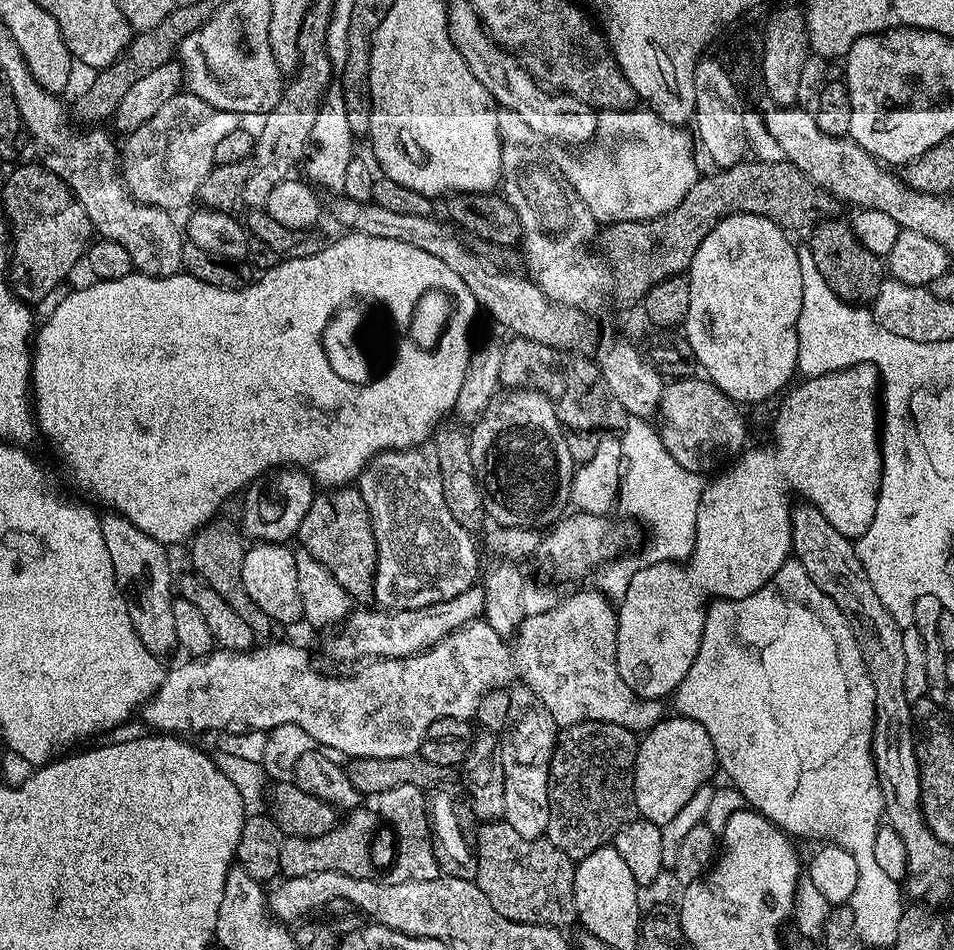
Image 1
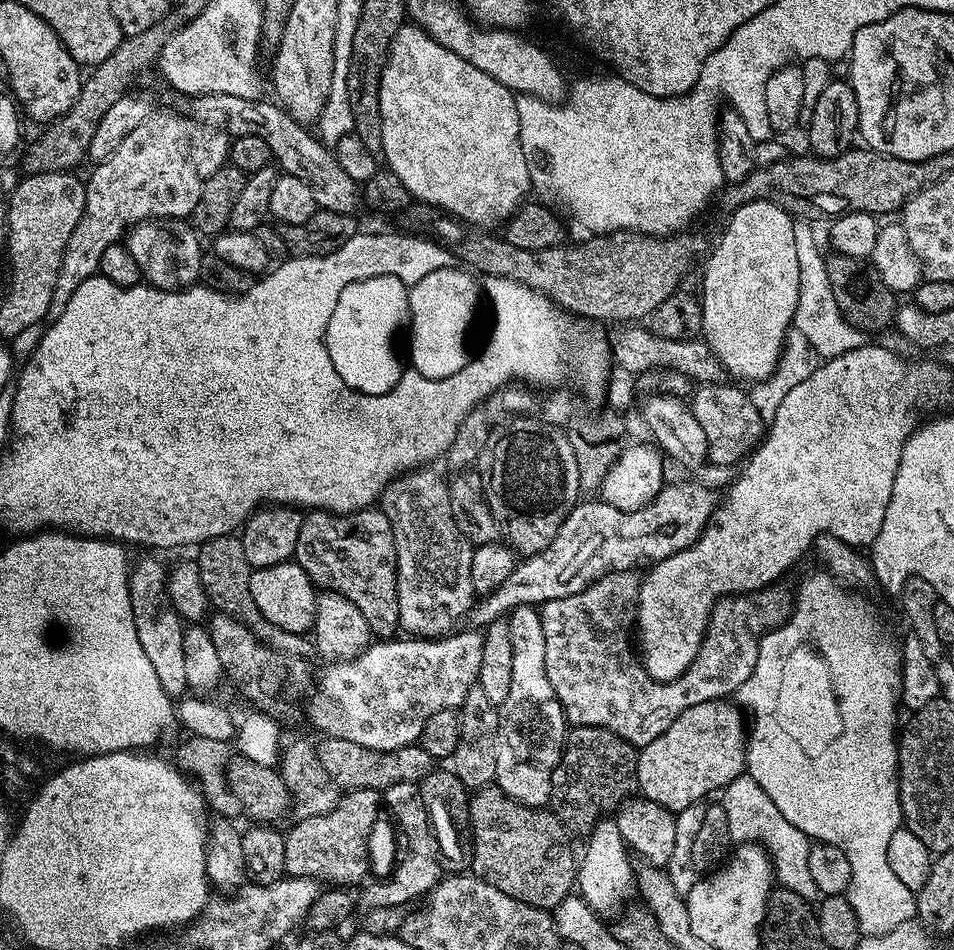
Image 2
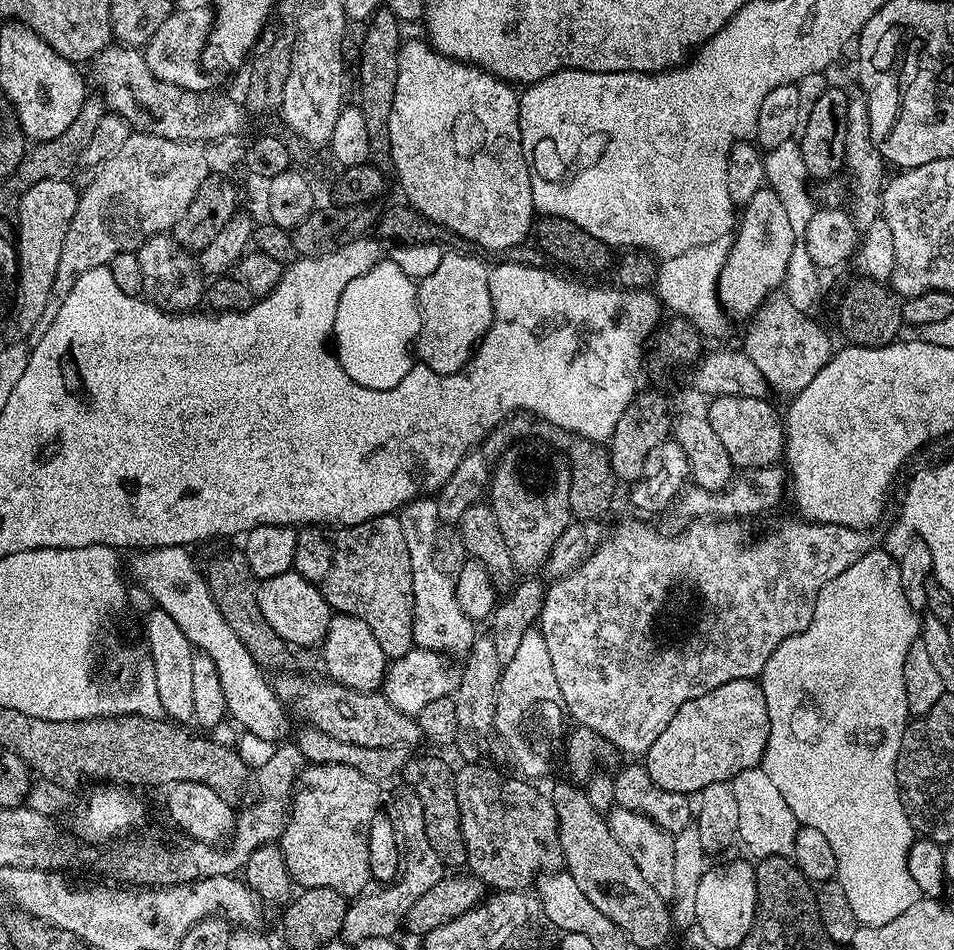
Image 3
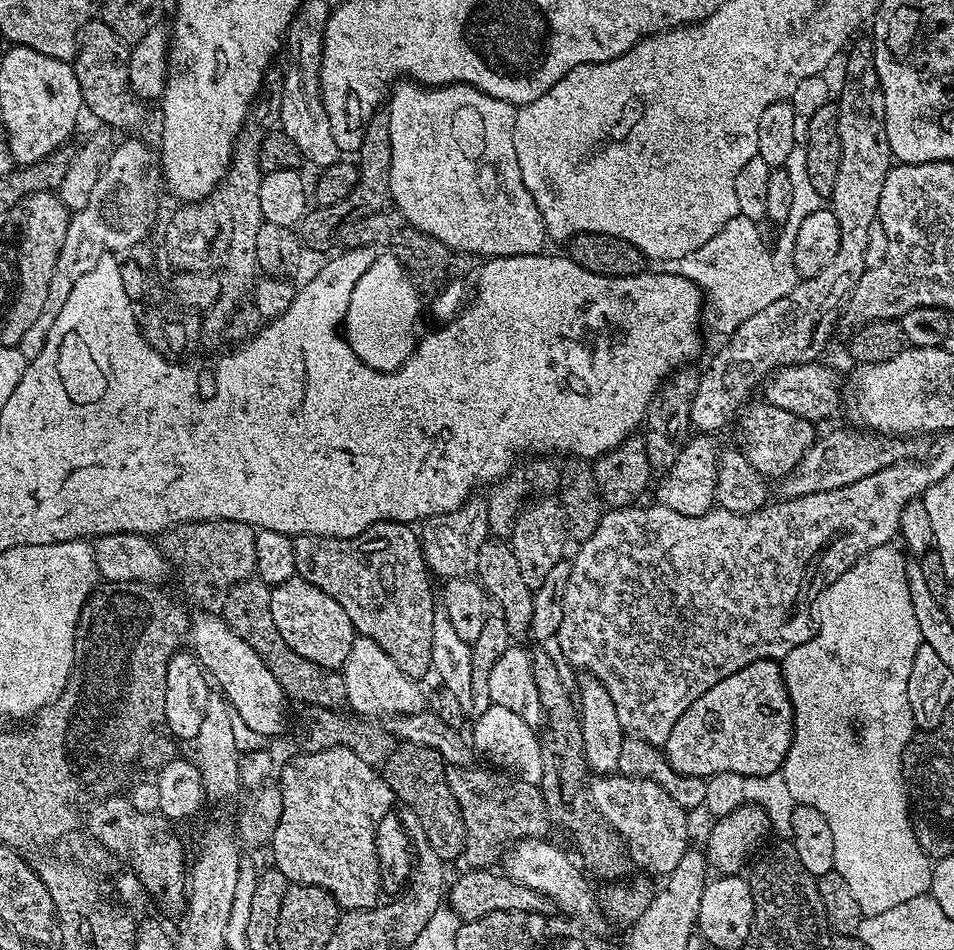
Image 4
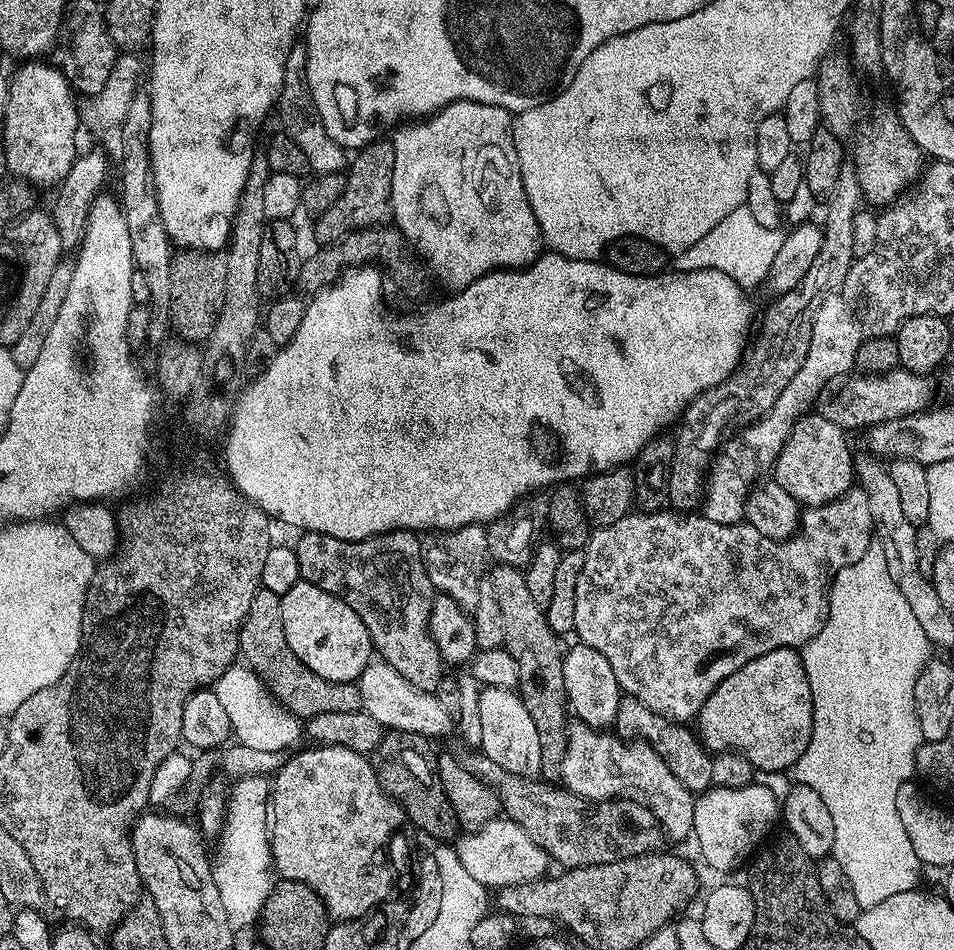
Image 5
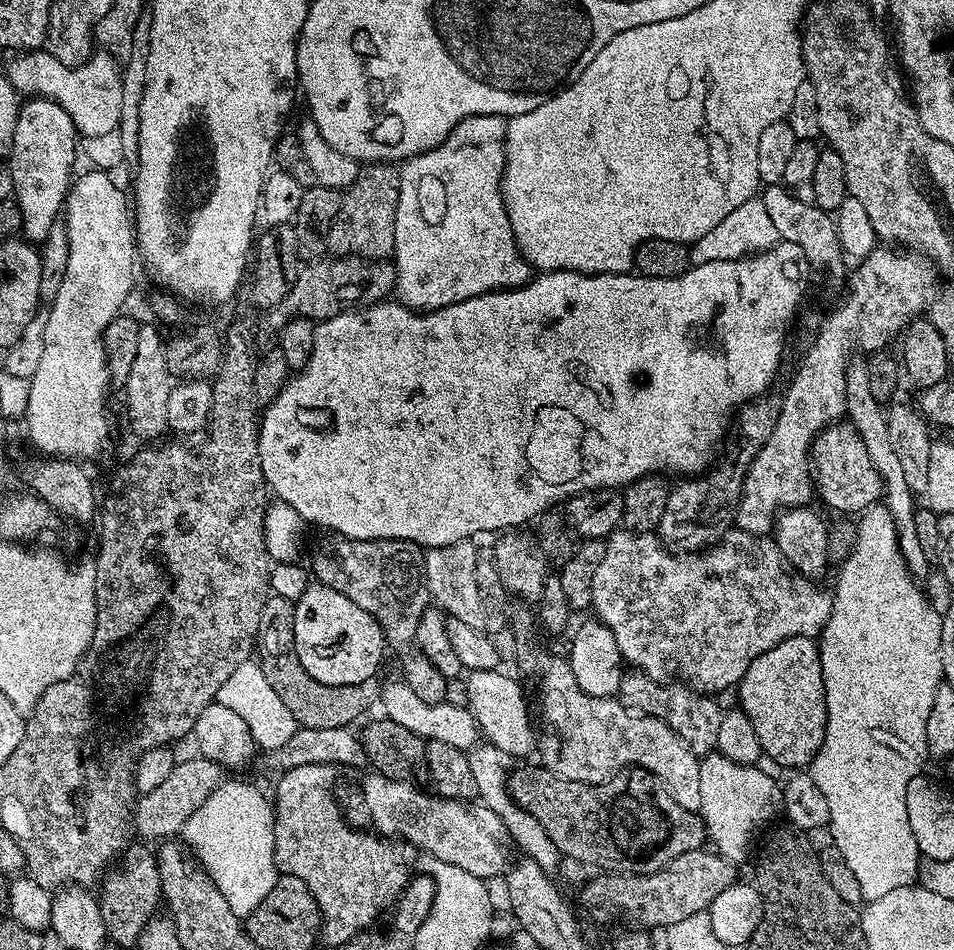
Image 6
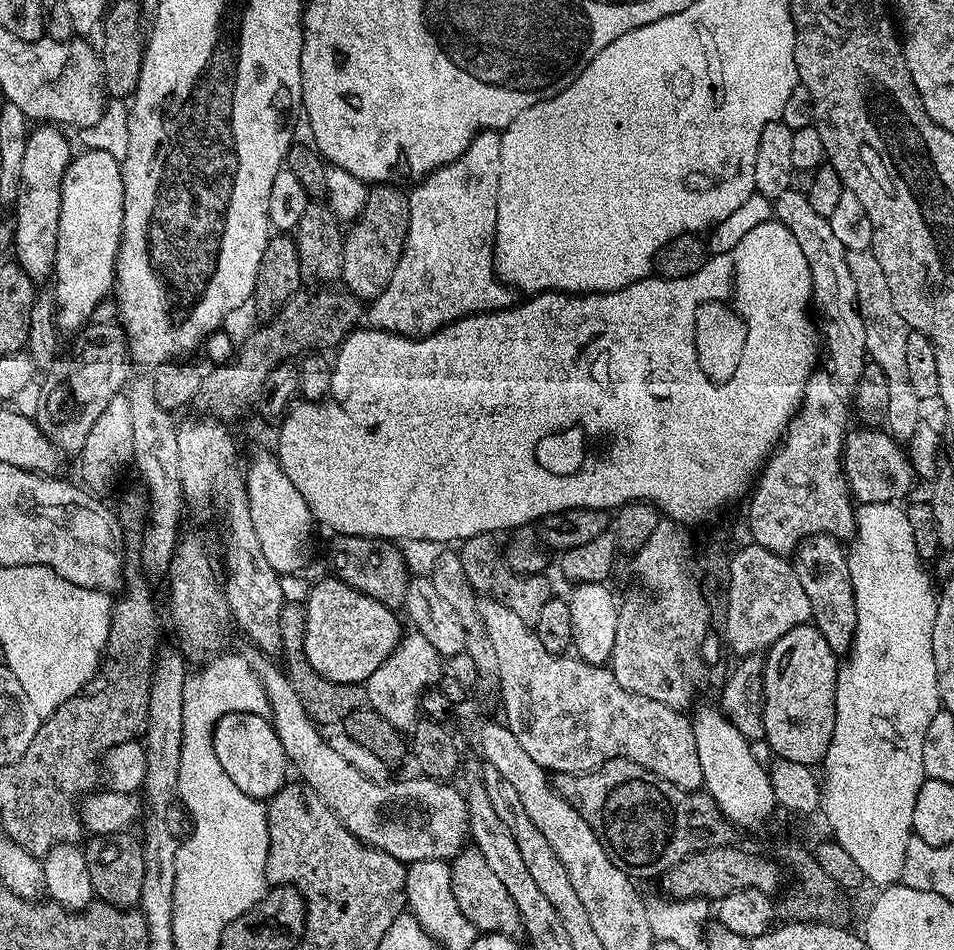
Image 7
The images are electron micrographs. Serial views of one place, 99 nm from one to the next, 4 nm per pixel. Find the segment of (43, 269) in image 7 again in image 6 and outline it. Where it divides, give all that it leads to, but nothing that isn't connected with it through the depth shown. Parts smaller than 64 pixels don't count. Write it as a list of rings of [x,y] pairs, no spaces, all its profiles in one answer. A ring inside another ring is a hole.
[[[28,98],[20,105],[18,126],[14,130],[12,155],[7,157],[8,172],[12,175],[12,192],[20,205],[23,239],[43,242],[50,226],[65,211],[68,190],[72,186],[72,167],[78,160],[78,133],[70,114],[53,100]]]

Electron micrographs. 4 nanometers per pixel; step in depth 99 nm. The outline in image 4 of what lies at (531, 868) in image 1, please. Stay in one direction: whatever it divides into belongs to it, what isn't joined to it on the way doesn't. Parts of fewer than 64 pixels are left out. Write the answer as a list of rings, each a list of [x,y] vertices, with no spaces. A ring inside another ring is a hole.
[[[464,765],[445,767],[446,786],[450,786],[450,794],[454,794],[454,799],[458,801],[458,810],[462,810],[462,822],[466,826],[466,846],[464,847],[463,859],[469,860],[472,868],[488,868],[497,863],[498,857],[501,855],[503,846],[511,845],[518,840],[534,840],[544,838],[549,835],[550,821],[548,819],[548,811],[546,810],[546,802],[544,795],[540,792],[540,785],[531,784],[530,782],[522,782],[515,776],[509,776],[503,770],[497,770],[492,766]]]

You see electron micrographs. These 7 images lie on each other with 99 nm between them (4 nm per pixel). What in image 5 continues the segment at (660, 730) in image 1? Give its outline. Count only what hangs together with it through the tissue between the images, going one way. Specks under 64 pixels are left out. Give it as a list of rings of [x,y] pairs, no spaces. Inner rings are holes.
[[[794,648],[770,650],[770,654],[746,662],[742,670],[734,670],[708,695],[694,720],[695,731],[709,753],[741,752],[753,769],[764,774],[795,769],[813,726],[809,683],[800,653]]]

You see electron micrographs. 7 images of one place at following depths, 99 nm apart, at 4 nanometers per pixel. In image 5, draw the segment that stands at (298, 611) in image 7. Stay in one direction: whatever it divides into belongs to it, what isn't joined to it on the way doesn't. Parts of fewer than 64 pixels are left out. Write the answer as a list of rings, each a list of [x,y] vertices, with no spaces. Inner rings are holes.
[[[259,588],[254,594],[254,599],[250,602],[250,610],[246,610],[240,627],[240,656],[243,663],[251,668],[252,673],[270,693],[271,699],[297,718],[307,718],[314,714],[350,714],[361,711],[359,683],[343,684],[342,682],[330,682],[326,678],[318,678],[318,674],[314,674],[314,670],[310,670],[310,666],[306,666],[298,658],[298,654],[290,650],[286,642],[286,630],[282,630],[280,597],[274,594],[274,590],[265,588]]]

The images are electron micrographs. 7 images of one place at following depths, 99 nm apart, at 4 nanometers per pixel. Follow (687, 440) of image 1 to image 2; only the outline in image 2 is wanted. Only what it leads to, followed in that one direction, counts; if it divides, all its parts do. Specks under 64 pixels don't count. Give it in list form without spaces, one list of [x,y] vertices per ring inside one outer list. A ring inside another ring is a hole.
[[[724,383],[699,385],[691,393],[690,407],[694,418],[698,420],[698,426],[702,426],[702,431],[706,434],[707,459],[716,464],[739,465],[760,443],[766,431],[766,424],[751,405],[749,393],[744,388],[735,388],[740,387],[735,383]]]

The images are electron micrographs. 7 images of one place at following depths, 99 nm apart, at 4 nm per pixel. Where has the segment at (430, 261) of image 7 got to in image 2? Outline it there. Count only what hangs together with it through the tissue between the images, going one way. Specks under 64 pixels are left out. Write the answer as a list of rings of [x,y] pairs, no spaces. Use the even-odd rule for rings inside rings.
[[[401,24],[388,43],[388,61],[380,76],[380,109],[387,171],[398,174],[402,186],[419,203],[433,204],[457,220],[488,230],[491,224],[507,222],[529,199],[528,188],[533,182],[520,145],[516,96],[478,66],[470,66],[446,46],[434,42],[417,24]]]

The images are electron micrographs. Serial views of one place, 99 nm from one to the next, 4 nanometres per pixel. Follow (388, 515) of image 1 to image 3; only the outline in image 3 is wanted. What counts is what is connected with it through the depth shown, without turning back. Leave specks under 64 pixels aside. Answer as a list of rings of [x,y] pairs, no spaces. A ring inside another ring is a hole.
[[[420,497],[404,505],[399,512],[402,534],[410,555],[412,603],[412,640],[422,649],[441,654],[465,655],[476,637],[475,623],[463,614],[458,604],[457,584],[467,553],[459,533],[437,514],[431,497]]]

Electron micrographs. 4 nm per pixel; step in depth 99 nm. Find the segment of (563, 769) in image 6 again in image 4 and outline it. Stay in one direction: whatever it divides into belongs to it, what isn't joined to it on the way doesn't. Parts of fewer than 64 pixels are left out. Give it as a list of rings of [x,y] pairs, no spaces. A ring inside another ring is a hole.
[[[596,774],[587,782],[588,793],[602,818],[618,835],[633,853],[640,855],[640,860],[649,868],[649,873],[657,872],[660,878],[667,876],[682,854],[690,847],[688,841],[689,813],[653,780],[641,780],[619,774]]]

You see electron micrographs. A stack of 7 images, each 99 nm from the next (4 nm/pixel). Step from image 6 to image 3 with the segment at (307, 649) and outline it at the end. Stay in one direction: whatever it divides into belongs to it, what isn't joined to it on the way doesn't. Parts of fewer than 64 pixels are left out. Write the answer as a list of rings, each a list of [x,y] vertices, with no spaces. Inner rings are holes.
[[[293,570],[261,580],[256,584],[256,597],[262,618],[270,622],[270,630],[274,630],[278,638],[303,648],[315,649],[323,645],[324,635],[328,633],[334,613],[326,598],[322,598],[319,590],[309,580],[302,578],[302,574]]]

